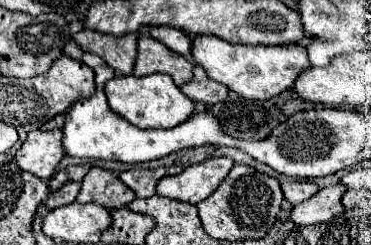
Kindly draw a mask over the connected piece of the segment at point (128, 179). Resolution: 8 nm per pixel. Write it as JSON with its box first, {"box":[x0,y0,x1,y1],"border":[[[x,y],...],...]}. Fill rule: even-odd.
{"box":[120,165,184,199],"border":[[[172,165],[172,167],[158,167],[158,169],[130,169],[120,173],[120,179],[136,193],[138,199],[148,199],[156,193],[158,179],[166,175],[178,175],[184,167]]]}

